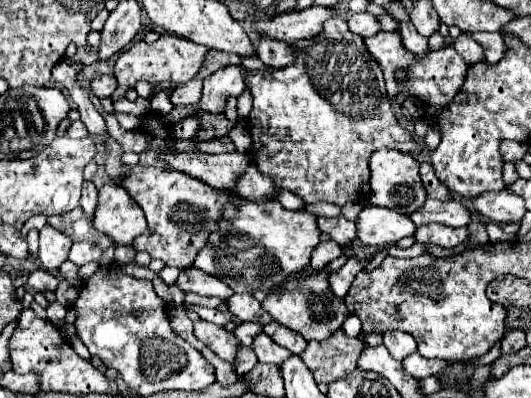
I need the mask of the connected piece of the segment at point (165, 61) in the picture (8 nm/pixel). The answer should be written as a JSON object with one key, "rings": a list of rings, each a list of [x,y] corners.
{"rings":[[[162,34],[154,44],[146,44],[142,38],[134,40],[128,50],[124,50],[116,64],[114,64],[114,76],[118,80],[118,90],[110,96],[112,102],[120,100],[126,96],[128,88],[134,88],[136,82],[152,82],[152,84],[162,84],[162,82],[172,82],[176,88],[194,80],[200,72],[200,66],[204,64],[206,58],[206,46],[198,46],[194,42],[184,42],[182,38],[174,34]]]}

